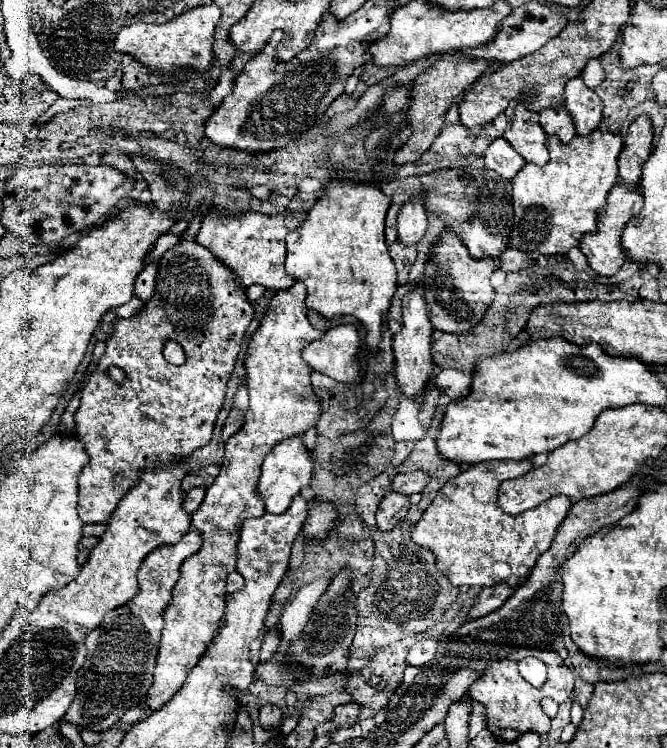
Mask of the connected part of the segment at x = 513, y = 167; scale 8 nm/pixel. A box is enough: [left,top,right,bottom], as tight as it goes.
[485,138,525,180]

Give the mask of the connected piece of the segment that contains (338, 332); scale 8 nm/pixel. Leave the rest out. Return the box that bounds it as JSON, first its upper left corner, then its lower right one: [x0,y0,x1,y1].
[303,324,361,382]

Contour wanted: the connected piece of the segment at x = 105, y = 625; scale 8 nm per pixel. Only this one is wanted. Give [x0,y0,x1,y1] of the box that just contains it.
[63,530,201,732]

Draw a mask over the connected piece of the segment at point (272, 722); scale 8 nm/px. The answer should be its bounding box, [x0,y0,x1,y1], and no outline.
[259,706,281,728]

